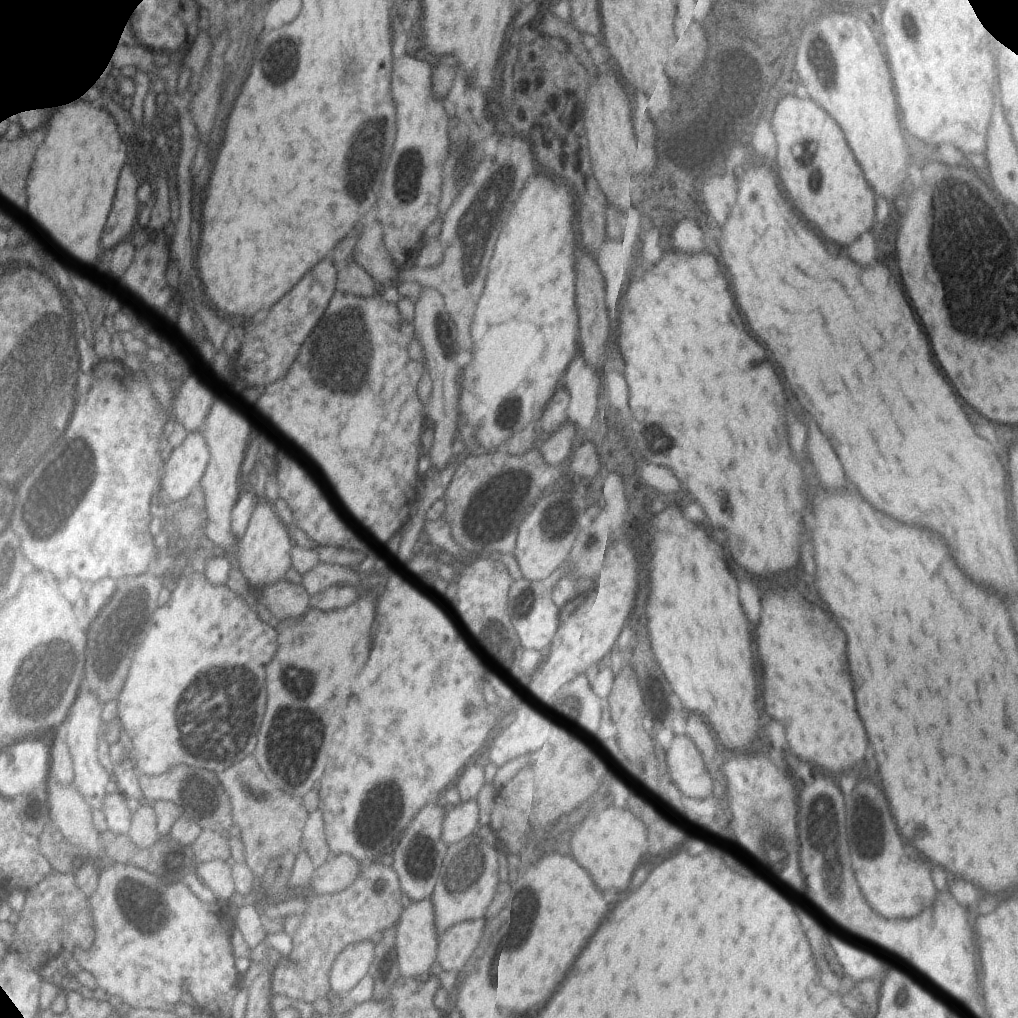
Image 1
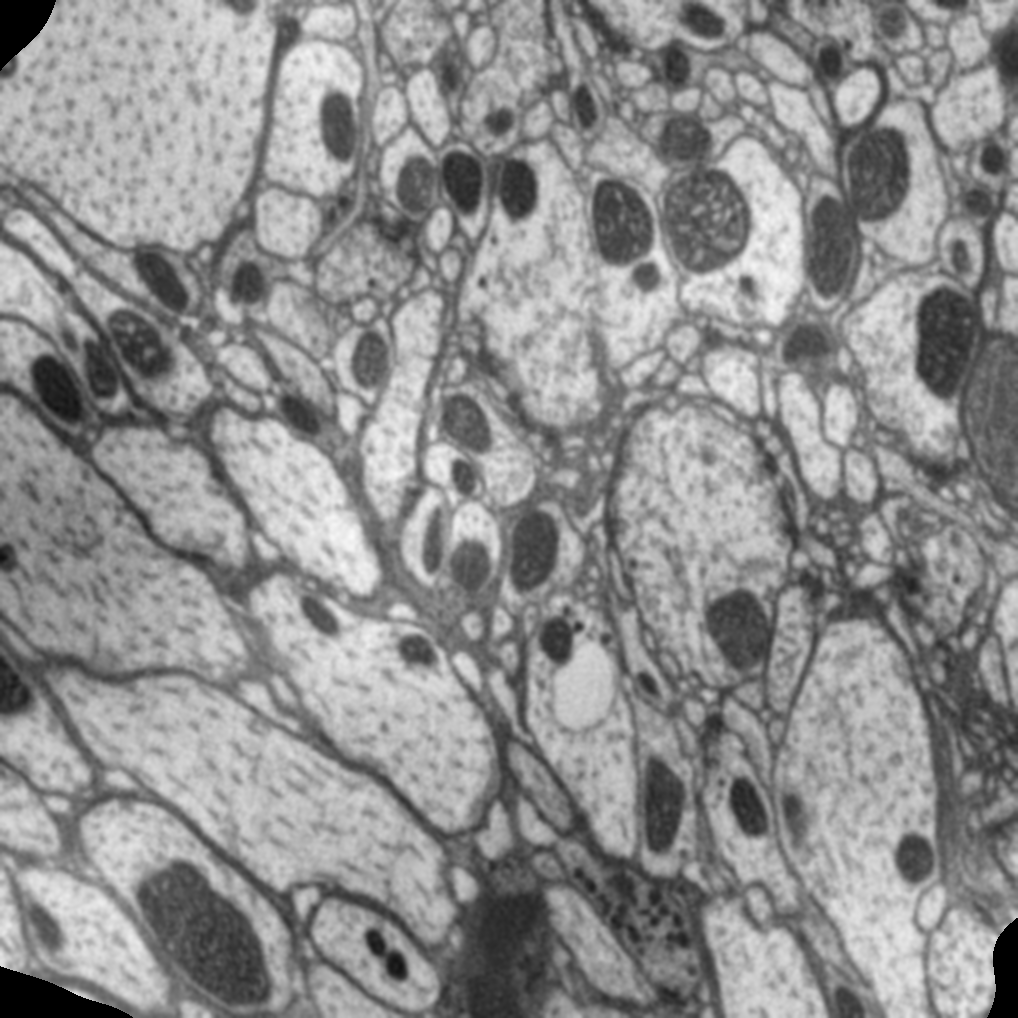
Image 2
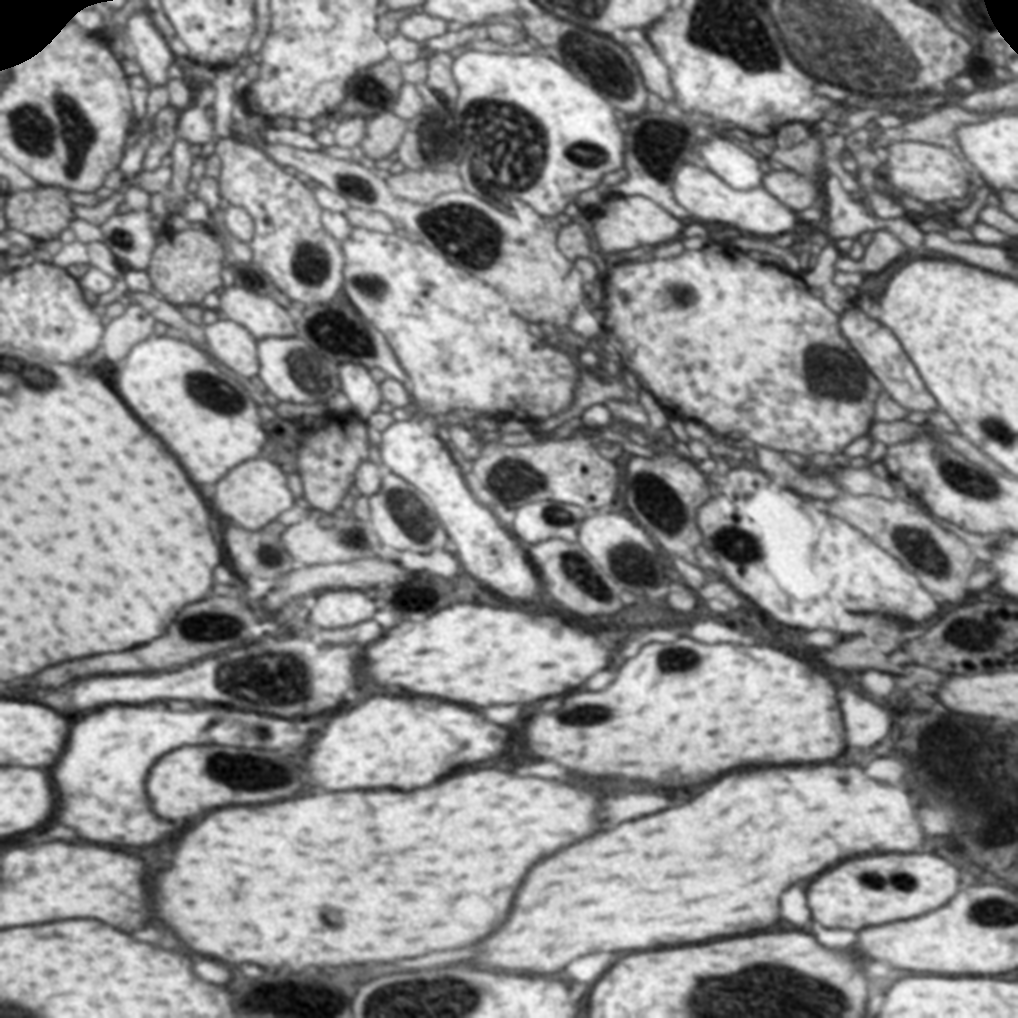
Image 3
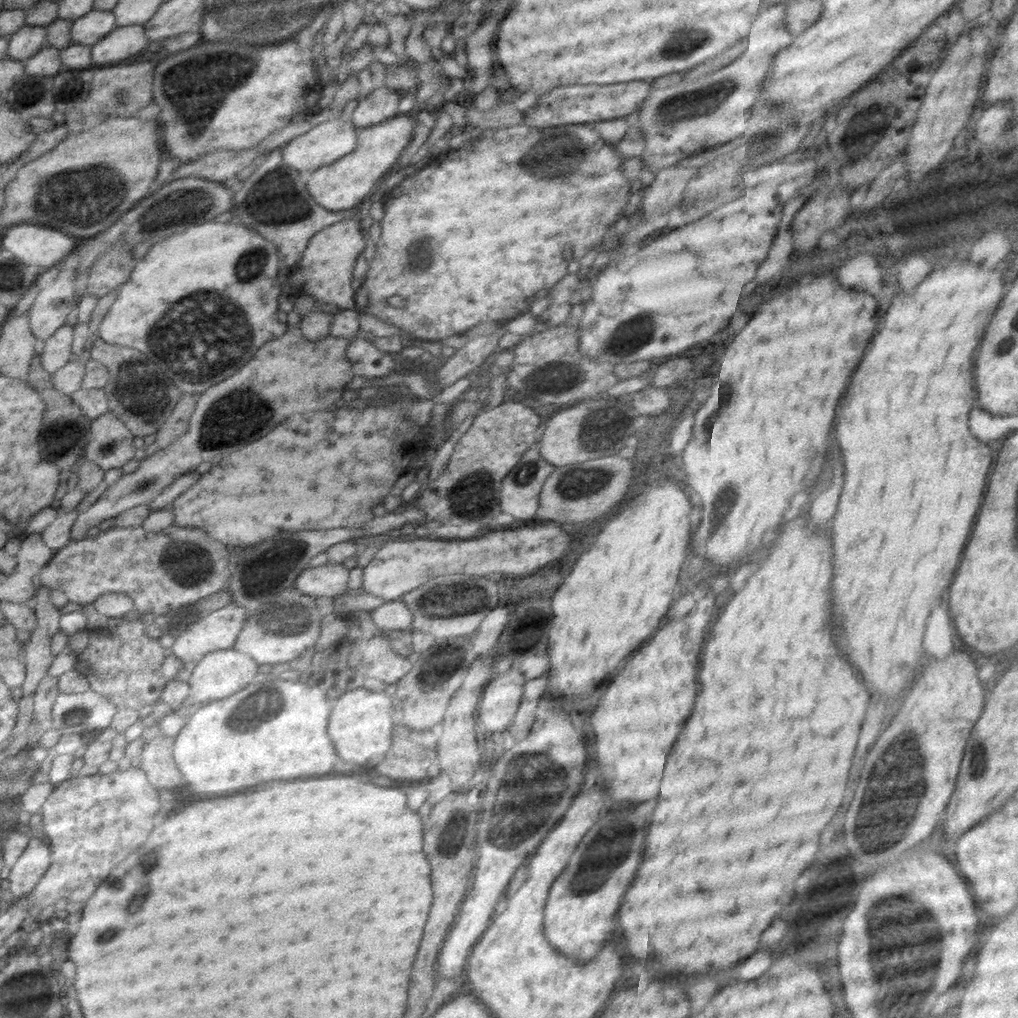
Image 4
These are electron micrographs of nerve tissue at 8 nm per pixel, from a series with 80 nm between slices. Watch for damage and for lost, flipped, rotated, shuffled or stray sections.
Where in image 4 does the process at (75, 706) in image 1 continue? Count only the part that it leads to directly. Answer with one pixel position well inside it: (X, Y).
(47, 315)

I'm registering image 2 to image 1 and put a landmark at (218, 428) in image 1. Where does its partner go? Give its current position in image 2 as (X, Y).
(828, 466)

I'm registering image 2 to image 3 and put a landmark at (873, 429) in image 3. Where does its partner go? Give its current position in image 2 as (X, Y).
(726, 689)

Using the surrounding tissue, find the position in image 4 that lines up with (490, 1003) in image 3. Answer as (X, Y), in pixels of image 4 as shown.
(920, 746)

